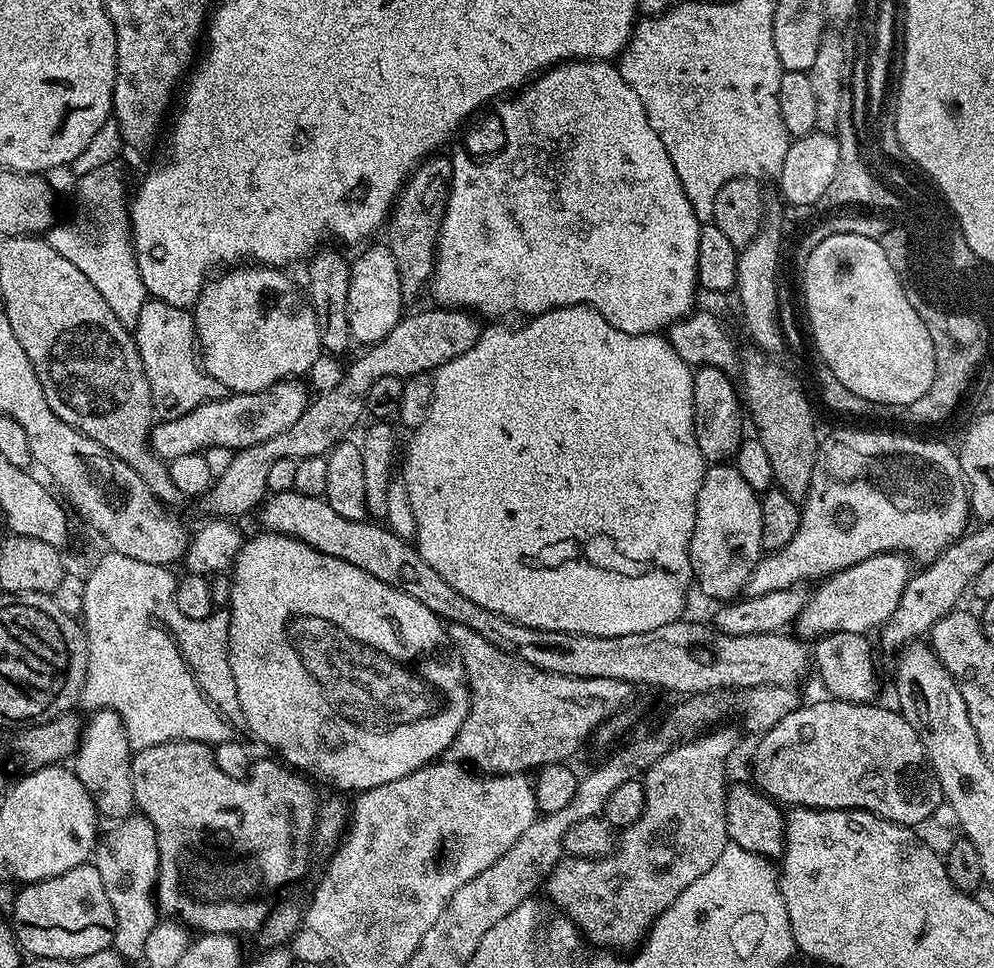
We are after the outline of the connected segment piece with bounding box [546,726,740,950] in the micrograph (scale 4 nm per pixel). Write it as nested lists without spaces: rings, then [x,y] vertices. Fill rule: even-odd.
[[[713,727],[703,734],[696,734],[691,738],[685,739],[683,742],[669,749],[668,752],[662,754],[653,765],[649,766],[648,770],[642,776],[644,789],[646,790],[646,806],[642,810],[642,818],[638,818],[638,822],[634,822],[630,827],[623,829],[619,833],[618,846],[613,848],[609,856],[603,856],[597,860],[588,860],[578,856],[564,858],[552,869],[552,873],[546,881],[548,896],[552,899],[553,904],[551,904],[551,907],[567,916],[580,929],[583,939],[589,945],[596,944],[592,946],[600,950],[635,949],[643,941],[644,937],[647,936],[652,923],[676,901],[678,894],[682,894],[682,890],[686,890],[686,886],[690,886],[690,882],[698,882],[698,878],[702,878],[702,874],[706,874],[706,870],[710,870],[710,866],[714,866],[714,862],[718,862],[718,858],[722,858],[722,850],[730,842],[728,838],[728,823],[726,822],[726,798],[728,797],[730,784],[730,779],[728,780],[728,755],[735,750],[740,736],[732,728],[720,727]]]

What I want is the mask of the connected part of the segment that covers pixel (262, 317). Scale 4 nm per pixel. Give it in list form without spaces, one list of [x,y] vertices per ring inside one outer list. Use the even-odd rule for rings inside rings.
[[[236,266],[231,270],[224,270],[219,273],[220,277],[209,279],[200,291],[199,296],[194,300],[194,319],[196,321],[196,343],[198,345],[199,355],[202,357],[202,367],[205,372],[209,372],[229,393],[233,392],[257,392],[266,390],[274,386],[279,380],[289,378],[300,378],[311,373],[314,362],[322,354],[320,339],[318,338],[318,326],[314,318],[312,304],[303,291],[296,289],[296,284],[287,275],[287,271],[278,268],[269,268],[267,266]]]

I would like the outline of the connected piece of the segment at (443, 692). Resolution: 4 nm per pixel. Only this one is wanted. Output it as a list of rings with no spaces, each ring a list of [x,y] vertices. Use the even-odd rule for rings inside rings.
[[[260,530],[257,536],[249,535],[243,541],[243,547],[230,569],[230,577],[232,595],[226,605],[228,657],[230,674],[234,674],[234,686],[238,690],[238,706],[244,715],[244,726],[289,769],[313,781],[321,780],[340,792],[359,794],[374,786],[394,782],[394,778],[402,778],[425,764],[439,761],[451,749],[458,730],[462,730],[462,722],[466,722],[468,717],[472,695],[468,693],[468,679],[464,673],[460,650],[449,641],[445,621],[426,610],[426,606],[418,602],[418,598],[410,598],[410,594],[402,594],[402,590],[391,588],[386,582],[378,582],[374,574],[366,574],[366,570],[358,570],[358,566],[342,562],[342,558],[322,554],[306,546],[301,540],[267,530]]]

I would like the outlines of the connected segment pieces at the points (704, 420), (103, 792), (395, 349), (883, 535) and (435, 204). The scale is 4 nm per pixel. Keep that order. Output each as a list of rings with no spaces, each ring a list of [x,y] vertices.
[[[697,367],[692,373],[694,382],[694,434],[698,442],[698,450],[709,465],[722,464],[731,461],[737,450],[740,448],[741,440],[745,439],[744,424],[746,428],[746,416],[742,411],[742,396],[732,385],[733,377],[724,372],[721,368]]]
[[[97,709],[85,721],[80,744],[72,760],[72,769],[79,781],[86,786],[97,813],[104,819],[119,822],[135,811],[132,776],[132,751],[126,738],[122,720],[112,709]]]
[[[431,307],[425,312],[409,311],[401,316],[386,338],[365,347],[361,351],[364,353],[352,365],[344,368],[338,386],[334,386],[334,390],[319,393],[309,403],[302,418],[294,422],[294,426],[282,430],[282,434],[274,434],[274,438],[266,438],[266,442],[258,442],[258,446],[239,449],[233,455],[230,466],[215,477],[208,491],[203,493],[204,508],[209,512],[207,515],[212,518],[237,518],[247,512],[255,513],[269,495],[266,474],[270,474],[274,462],[282,458],[299,461],[315,456],[327,457],[334,445],[341,443],[347,437],[344,435],[360,419],[365,419],[366,394],[370,394],[370,386],[374,386],[378,378],[409,378],[420,376],[423,372],[435,373],[446,362],[458,358],[458,354],[466,354],[466,350],[478,342],[482,331],[479,315],[462,308]]]
[[[840,428],[819,441],[814,478],[810,478],[810,490],[800,509],[798,534],[782,550],[761,555],[743,595],[771,594],[774,590],[804,586],[809,583],[807,580],[819,581],[883,552],[907,554],[920,566],[927,566],[969,531],[968,520],[968,488],[953,445],[951,448],[940,440],[919,440],[896,432],[855,432],[852,428]]]
[[[433,154],[416,167],[400,189],[396,203],[392,205],[392,211],[386,221],[386,243],[390,254],[394,254],[405,298],[418,295],[423,288],[425,291],[426,285],[432,279],[432,271],[436,265],[436,243],[440,237],[451,185],[451,159],[444,154]]]

